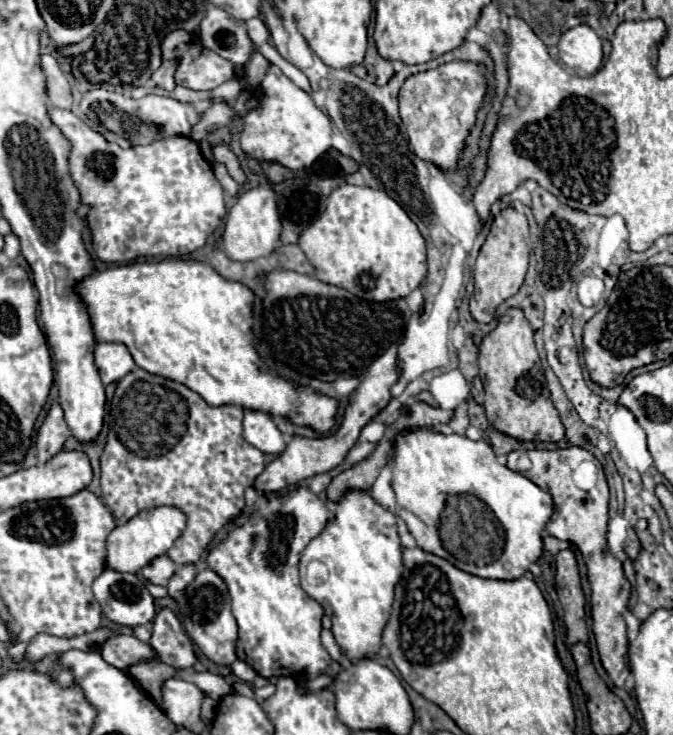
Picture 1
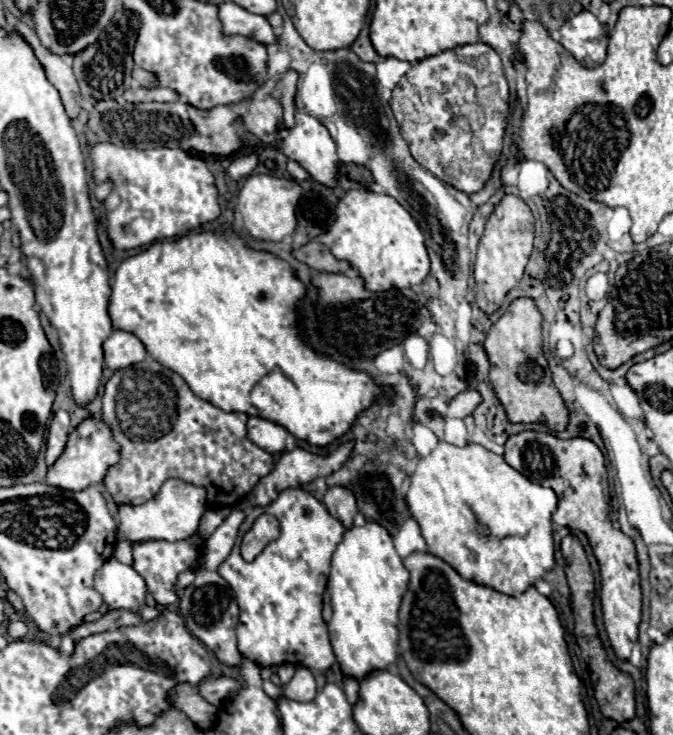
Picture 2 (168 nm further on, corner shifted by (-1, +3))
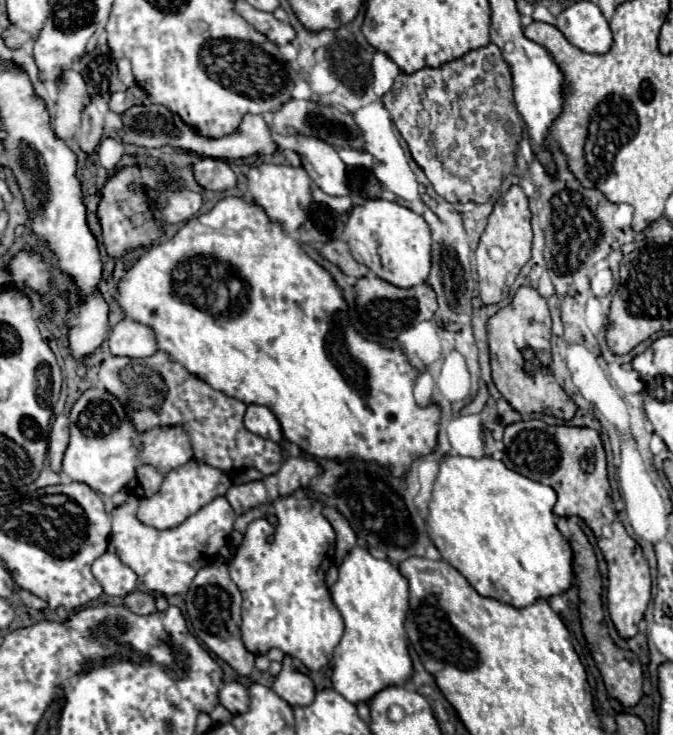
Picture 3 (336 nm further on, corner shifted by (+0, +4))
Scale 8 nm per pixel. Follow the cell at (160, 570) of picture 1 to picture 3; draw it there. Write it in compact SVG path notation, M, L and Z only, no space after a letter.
M129 494L121 506L111 510L111 544L115 546L115 552L123 564L127 564L137 574L139 582L149 592L159 592L167 598L183 594L189 590L195 574L203 566L211 564L219 550L229 542L229 534L233 532L233 522L237 516L229 502L221 496L203 506L199 512L191 514L183 524L169 530L157 530L137 518L139 500L141 498Z

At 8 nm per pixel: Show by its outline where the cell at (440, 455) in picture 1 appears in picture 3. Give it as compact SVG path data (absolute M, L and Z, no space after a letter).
M445 456L433 484L427 528L443 560L459 570L481 596L495 598L515 608L525 608L541 598L563 594L573 584L573 552L567 538L555 526L555 500L557 496L551 486L533 482L505 468L499 460Z

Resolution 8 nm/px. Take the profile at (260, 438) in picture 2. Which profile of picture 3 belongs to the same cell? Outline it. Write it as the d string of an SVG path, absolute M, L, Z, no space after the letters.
M249 404L247 412L245 412L245 428L251 430L253 434L273 440L273 442L279 442L283 438L281 426L279 426L275 414L267 406Z

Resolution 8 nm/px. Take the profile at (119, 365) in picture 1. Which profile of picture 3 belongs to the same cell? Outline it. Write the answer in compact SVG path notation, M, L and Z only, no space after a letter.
M123 318L109 334L109 348L115 356L147 358L157 352L157 340L151 328L131 318Z

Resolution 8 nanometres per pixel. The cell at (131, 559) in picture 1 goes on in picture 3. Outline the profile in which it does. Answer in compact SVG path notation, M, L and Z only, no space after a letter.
M191 458L187 464L171 470L165 476L159 492L155 492L153 496L141 500L139 520L153 526L153 528L159 528L159 530L175 528L183 520L187 520L191 514L195 514L199 508L209 504L211 500L215 500L219 496L225 496L225 492L229 488L231 488L229 472L219 472L219 468L211 468L209 464L203 464L201 460Z

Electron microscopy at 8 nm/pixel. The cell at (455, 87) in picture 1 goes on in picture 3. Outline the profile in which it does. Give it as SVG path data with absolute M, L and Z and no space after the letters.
M495 44L467 52L441 68L423 68L415 74L399 74L393 88L381 98L395 128L409 146L413 160L425 172L435 192L447 202L487 202L515 168L517 144L523 136L523 120L513 100L513 80L507 62Z

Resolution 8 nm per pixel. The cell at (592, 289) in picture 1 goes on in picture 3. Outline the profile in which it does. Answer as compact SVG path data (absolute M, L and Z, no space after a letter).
M603 268L599 270L593 280L591 280L591 290L593 294L599 298L599 296L607 296L613 288L613 276L611 276L611 270L609 268Z

